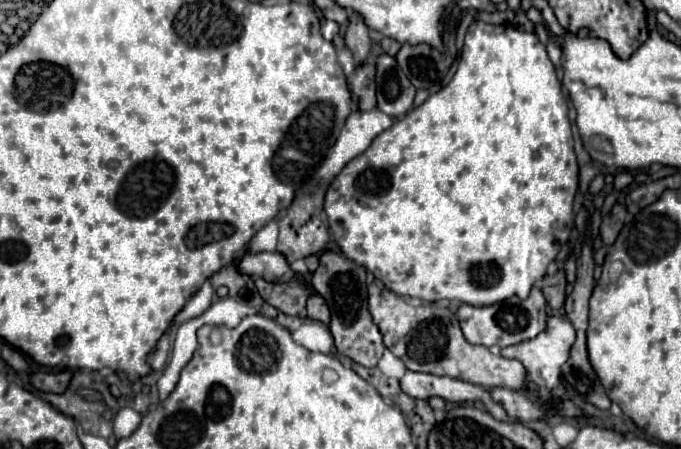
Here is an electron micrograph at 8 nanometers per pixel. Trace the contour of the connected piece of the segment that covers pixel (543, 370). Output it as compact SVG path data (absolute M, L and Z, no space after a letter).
M550 317L546 329L538 337L522 341L522 343L512 345L512 347L506 347L500 353L502 353L502 357L518 359L524 365L528 383L534 383L540 389L550 391L560 383L560 369L568 361L568 353L570 353L570 347L574 343L574 339L576 339L576 331L572 329L572 323L566 317Z

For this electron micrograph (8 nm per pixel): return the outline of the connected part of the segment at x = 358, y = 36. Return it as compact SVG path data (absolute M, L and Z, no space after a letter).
M352 13L350 25L346 29L346 47L354 53L356 63L364 63L370 53L370 39L368 39L368 25L358 13Z

